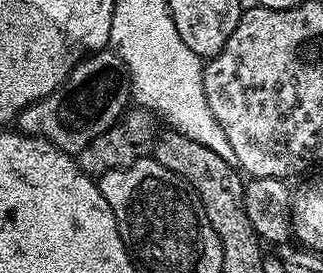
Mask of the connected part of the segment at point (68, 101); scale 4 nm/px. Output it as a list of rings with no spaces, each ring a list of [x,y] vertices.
[[[99,50],[81,60],[61,88],[28,105],[18,116],[16,128],[24,136],[39,136],[60,150],[77,154],[112,127],[131,104],[130,76],[124,62],[113,50]]]

